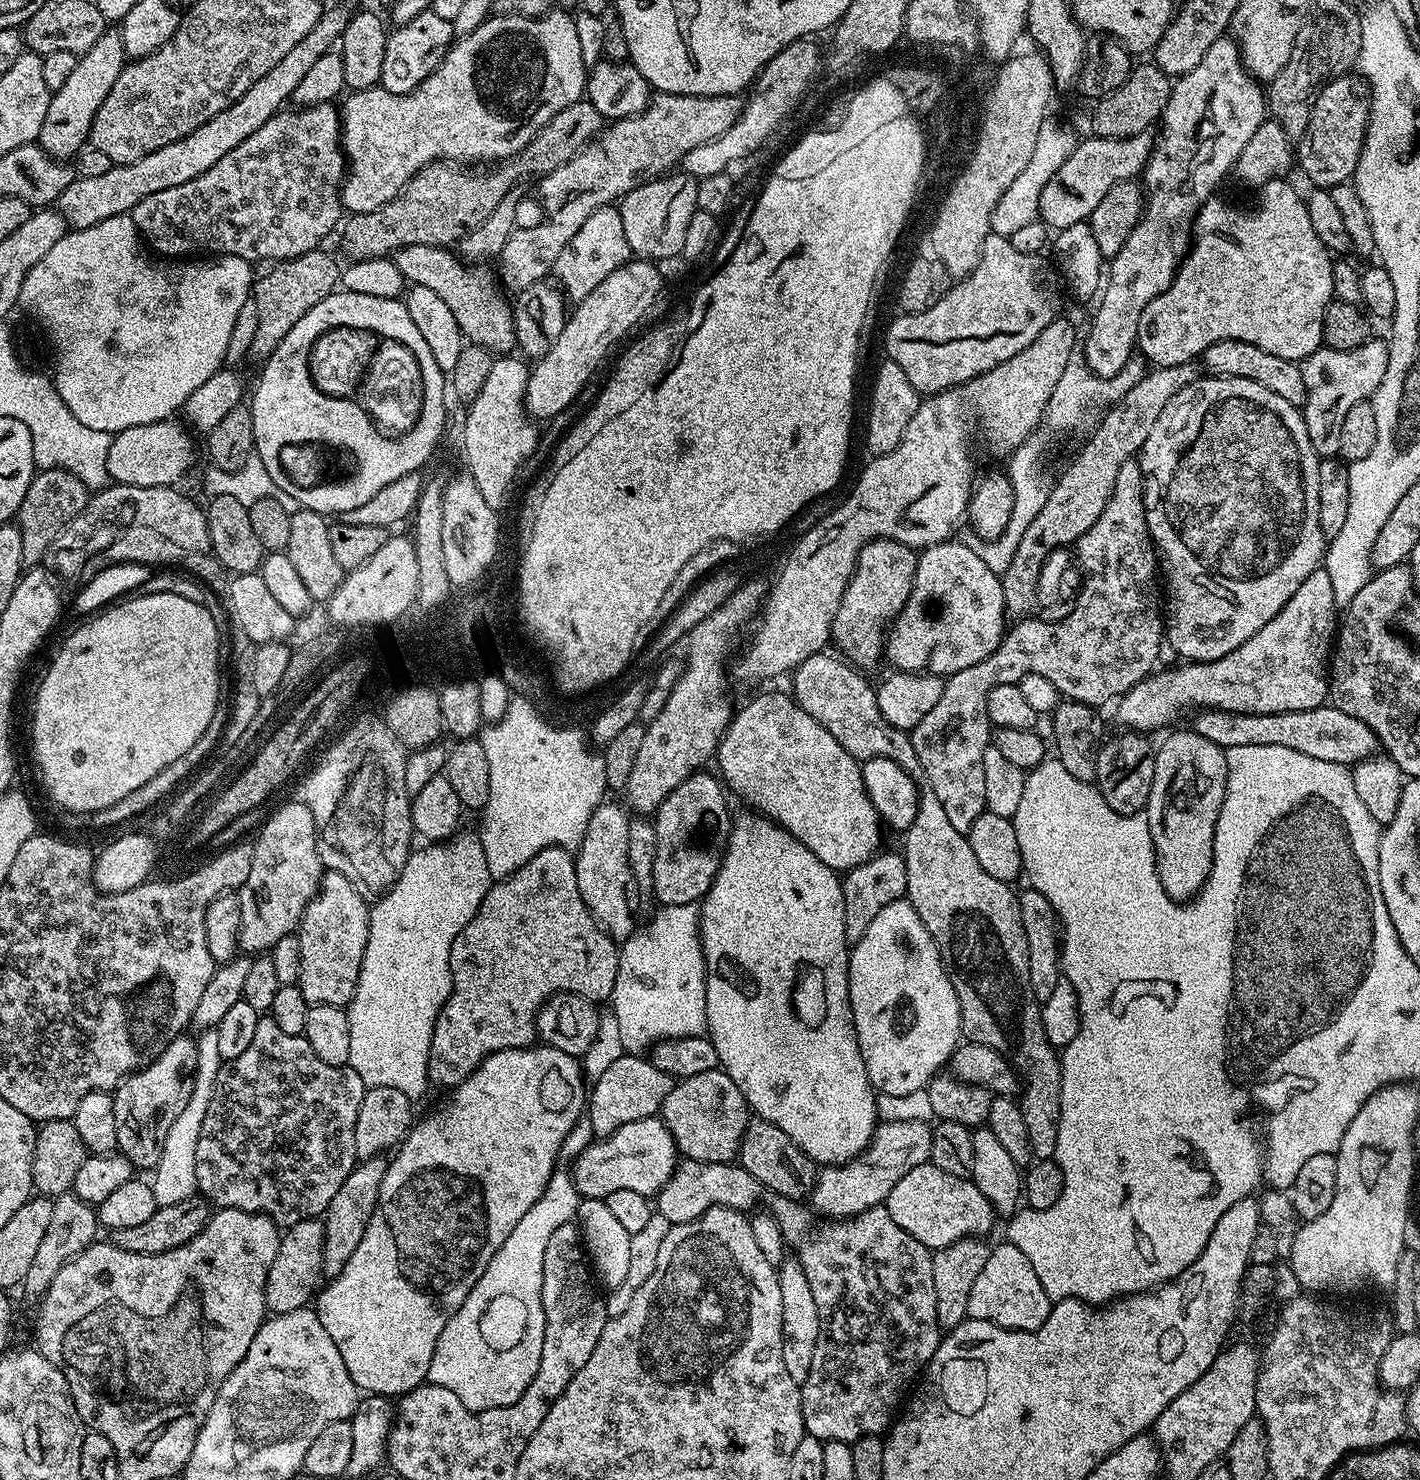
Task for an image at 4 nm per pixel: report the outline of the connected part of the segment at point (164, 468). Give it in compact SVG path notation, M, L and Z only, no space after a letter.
M176 418L159 420L141 428L130 426L115 433L110 442L110 454L106 454L106 470L109 477L117 484L139 488L170 488L179 485L179 480L191 470L192 459L196 456L191 435L193 436L193 433Z

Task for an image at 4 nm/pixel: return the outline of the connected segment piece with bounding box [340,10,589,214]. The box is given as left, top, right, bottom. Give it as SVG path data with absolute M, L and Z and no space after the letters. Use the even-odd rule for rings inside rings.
M568 10L543 12L541 16L493 14L482 22L482 26L478 26L478 30L474 30L468 36L459 37L448 49L444 61L430 74L430 78L426 78L426 82L410 90L410 94L390 94L390 90L377 86L345 95L343 97L344 108L342 104L342 143L346 157L347 176L340 189L343 207L352 214L378 210L383 204L393 200L398 193L404 191L411 176L421 172L427 164L435 164L438 160L459 162L464 166L484 166L489 162L503 162L511 156L517 156L540 133L540 129L552 121L554 114L566 110L566 106L574 102L585 99L589 69L583 62L581 43L578 42L577 27L573 17L573 13Z

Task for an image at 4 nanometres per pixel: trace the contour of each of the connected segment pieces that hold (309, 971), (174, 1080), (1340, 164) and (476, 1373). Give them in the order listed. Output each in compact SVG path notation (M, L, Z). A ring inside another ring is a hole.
M325 871L320 878L320 888L316 892L316 897L306 906L304 916L298 925L300 949L302 950L298 987L310 1006L325 1004L344 1008L354 998L358 986L360 963L366 954L366 942L370 934L369 911L369 901L365 900L362 894L358 894L358 890L354 890L354 882L350 882L346 874Z
M181 1034L175 1040L170 1041L164 1053L153 1064L147 1064L139 1072L127 1076L114 1090L112 1101L114 1102L114 1123L118 1126L117 1149L131 1162L133 1169L155 1169L156 1163L162 1158L162 1146L166 1142L166 1134L174 1122L174 1118L186 1106L188 1096L192 1092L192 1077L198 1066L198 1050L196 1040Z
M1345 74L1334 78L1318 94L1306 134L1298 142L1296 156L1309 185L1332 189L1351 181L1358 166L1361 150L1366 147L1364 131L1368 125L1370 93L1367 83L1359 75Z
M564 1166L557 1167L556 1171L552 1173L552 1181L549 1182L547 1190L542 1194L542 1198L538 1202L534 1202L534 1206L530 1206L530 1210L526 1210L526 1214L522 1214L522 1222L518 1222L518 1226L514 1226L514 1230L510 1230L510 1238L506 1238L506 1242L502 1242L502 1246L498 1246L498 1254L494 1254L494 1258L490 1258L490 1266L486 1266L482 1278L478 1278L478 1282L470 1290L470 1294L466 1294L466 1302L462 1302L462 1306L458 1306L458 1310L446 1322L446 1330L442 1330L442 1334L438 1334L434 1358L430 1358L427 1383L446 1386L446 1390L454 1390L454 1394L458 1394L458 1398L462 1398L462 1406L466 1406L472 1412L481 1412L487 1408L510 1406L514 1402L518 1402L518 1398L522 1398L526 1386L530 1386L534 1374L538 1374L538 1362L542 1358L542 1338L544 1337L542 1258L544 1257L544 1240L550 1238L550 1234L554 1234L556 1225L569 1223L570 1209L577 1203L577 1200L578 1193L572 1182L569 1169Z

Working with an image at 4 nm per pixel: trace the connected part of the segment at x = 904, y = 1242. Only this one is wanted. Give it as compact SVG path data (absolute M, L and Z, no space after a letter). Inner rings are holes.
M775 1194L769 1195L767 1198L769 1199L766 1204L767 1211L771 1212L772 1217L778 1222L785 1241L791 1247L792 1244L796 1247L795 1259L799 1260L802 1270L806 1274L806 1282L814 1294L814 1306L818 1306L818 1346L814 1346L814 1362L810 1362L810 1374L806 1374L806 1382L800 1385L800 1405L802 1406L805 1433L819 1440L837 1440L850 1445L863 1436L880 1436L887 1433L897 1419L910 1389L917 1383L918 1377L924 1369L928 1367L928 1363L932 1360L932 1355L935 1354L942 1339L942 1329L938 1322L938 1298L934 1294L933 1249L922 1246L922 1242L918 1242L918 1238L906 1234L906 1230L902 1230L902 1226L898 1226L898 1222L894 1222L894 1218L890 1218L888 1209L884 1206L871 1208L857 1216L836 1218L831 1222L815 1224L812 1221L813 1209L807 1203Z

